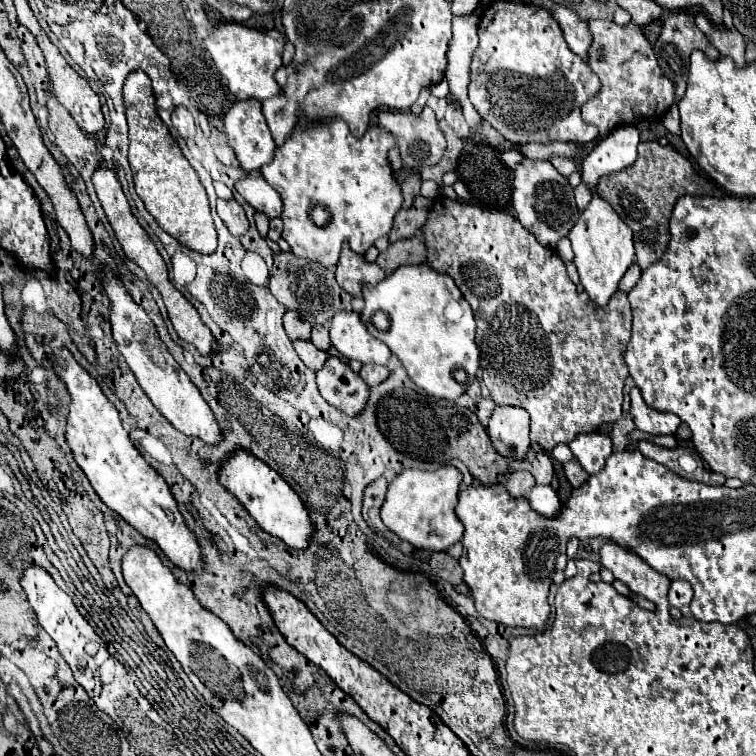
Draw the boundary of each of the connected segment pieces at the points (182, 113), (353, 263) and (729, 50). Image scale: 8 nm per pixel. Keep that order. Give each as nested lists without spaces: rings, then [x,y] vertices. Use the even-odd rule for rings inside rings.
[[[183,106],[175,108],[171,120],[173,120],[173,128],[183,138],[193,138],[195,136],[195,120],[193,120],[193,116],[191,116],[191,112],[187,108],[183,108]]]
[[[343,244],[335,278],[345,292],[361,296],[365,284],[377,284],[385,277],[385,272],[375,262],[367,262],[362,255],[351,252],[349,246]]]
[[[697,14],[695,24],[711,40],[711,44],[719,50],[721,56],[733,58],[735,66],[745,66],[745,42],[735,28],[733,30],[717,28],[711,24],[711,20],[705,14]]]

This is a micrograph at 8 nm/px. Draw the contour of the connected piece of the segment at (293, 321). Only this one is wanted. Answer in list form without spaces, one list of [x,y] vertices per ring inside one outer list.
[[[293,310],[285,312],[283,326],[291,340],[309,340],[309,336],[311,336],[311,324],[305,322],[303,318],[299,318],[299,314],[295,314]]]

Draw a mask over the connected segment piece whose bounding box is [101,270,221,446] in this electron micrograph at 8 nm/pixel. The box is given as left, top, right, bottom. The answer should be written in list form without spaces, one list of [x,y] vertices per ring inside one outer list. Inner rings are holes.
[[[105,270],[101,280],[103,280],[105,292],[107,292],[109,300],[111,300],[111,330],[113,330],[113,338],[117,342],[117,348],[123,354],[125,362],[129,364],[129,368],[133,370],[139,386],[145,390],[145,394],[153,402],[153,406],[179,432],[183,432],[187,436],[193,436],[193,438],[199,438],[201,442],[211,444],[211,446],[219,444],[221,442],[221,428],[219,428],[211,408],[207,406],[207,402],[199,394],[197,386],[189,380],[189,376],[181,370],[181,366],[169,354],[167,346],[161,342],[161,338],[157,334],[157,328],[149,320],[145,310],[131,300],[129,292],[113,276],[111,270]]]

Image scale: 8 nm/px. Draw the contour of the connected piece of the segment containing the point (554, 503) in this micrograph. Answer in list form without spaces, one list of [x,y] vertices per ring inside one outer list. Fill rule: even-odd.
[[[535,486],[529,492],[527,500],[529,500],[529,506],[537,510],[539,516],[543,518],[553,518],[555,512],[561,510],[561,500],[551,486]]]

